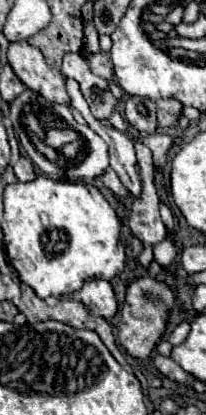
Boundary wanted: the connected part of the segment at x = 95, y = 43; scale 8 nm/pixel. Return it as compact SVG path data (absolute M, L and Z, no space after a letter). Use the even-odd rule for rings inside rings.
M91 21L85 23L85 51L89 55L99 53L99 35L97 35L97 29Z

